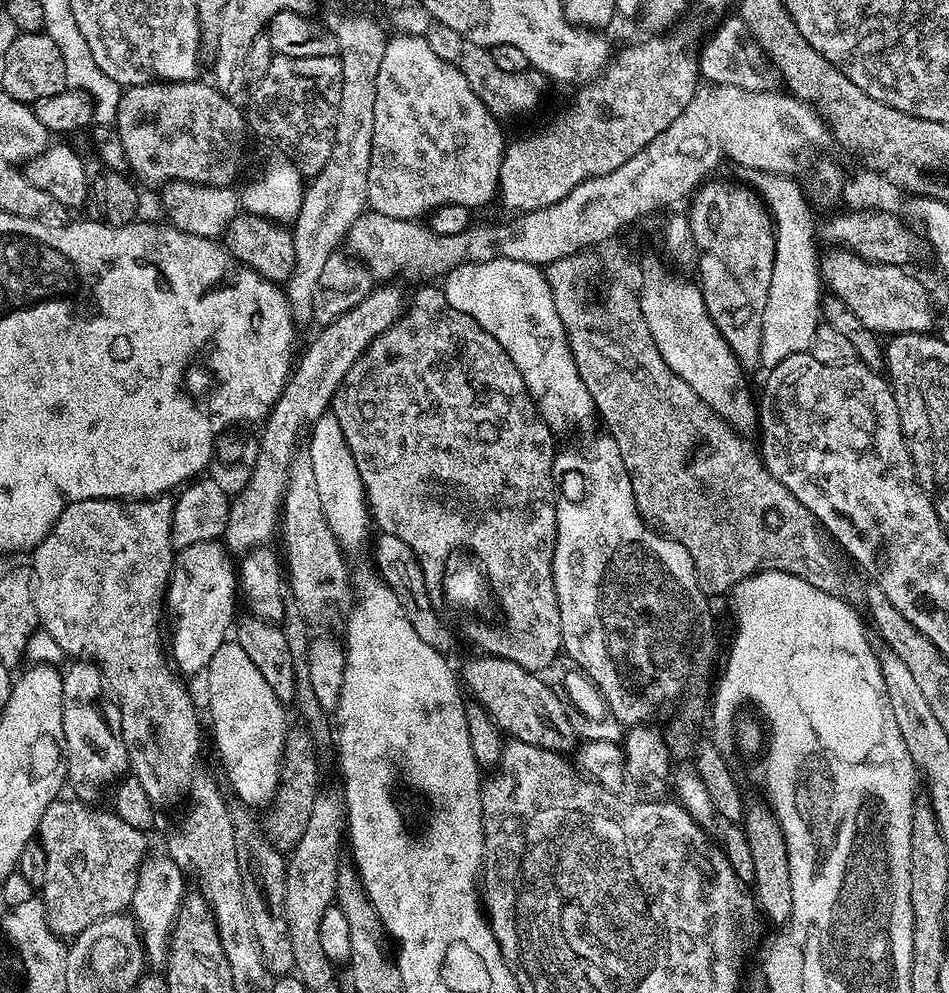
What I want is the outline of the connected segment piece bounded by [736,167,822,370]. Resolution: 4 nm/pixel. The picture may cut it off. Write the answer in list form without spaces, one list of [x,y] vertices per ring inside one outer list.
[[[752,167],[737,168],[736,175],[747,187],[754,187],[765,202],[775,230],[774,267],[762,316],[760,347],[761,367],[771,370],[783,359],[809,351],[817,326],[822,322],[822,277],[814,246],[814,216],[805,189],[795,177],[754,170]]]

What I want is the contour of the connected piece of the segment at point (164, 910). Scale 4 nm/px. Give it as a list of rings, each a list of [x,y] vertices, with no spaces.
[[[167,854],[152,855],[145,855],[144,862],[140,866],[134,898],[130,905],[130,915],[139,928],[147,963],[164,966],[168,963],[168,943],[172,937],[172,928],[176,925],[180,903],[186,895],[186,889],[184,889],[186,873],[184,869],[178,867],[171,856]]]

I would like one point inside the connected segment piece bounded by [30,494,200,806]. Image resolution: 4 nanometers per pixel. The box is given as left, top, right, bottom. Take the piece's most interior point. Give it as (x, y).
(99, 580)

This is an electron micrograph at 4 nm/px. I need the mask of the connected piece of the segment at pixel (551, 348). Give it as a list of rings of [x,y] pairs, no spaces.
[[[505,256],[481,264],[460,264],[443,277],[442,291],[454,310],[462,310],[462,314],[474,318],[474,322],[478,322],[478,326],[482,326],[482,330],[486,330],[486,334],[490,334],[496,339],[498,346],[502,346],[502,350],[510,354],[510,362],[518,366],[518,374],[522,374],[522,382],[526,382],[536,409],[553,433],[560,434],[567,428],[580,428],[594,420],[596,407],[590,398],[590,390],[586,390],[586,382],[582,382],[574,366],[562,318],[558,318],[558,310],[554,310],[554,294],[537,265],[518,262]]]

